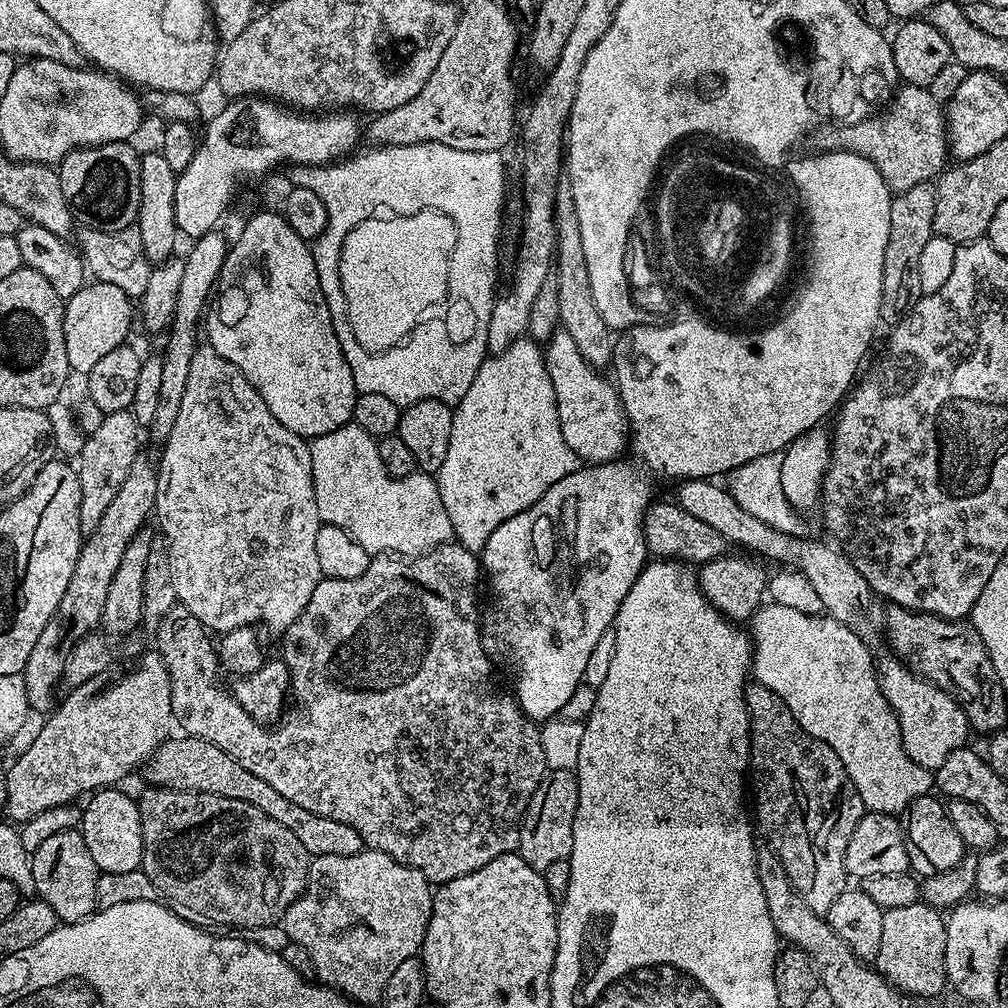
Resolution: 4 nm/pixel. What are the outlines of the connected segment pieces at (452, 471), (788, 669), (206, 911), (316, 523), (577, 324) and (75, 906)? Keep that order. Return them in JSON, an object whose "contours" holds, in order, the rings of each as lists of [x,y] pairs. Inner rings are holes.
{"contours":[[[[527,334],[520,336],[506,350],[485,358],[482,366],[478,366],[478,374],[474,374],[474,382],[470,382],[470,390],[452,408],[450,447],[442,461],[438,483],[455,543],[477,554],[483,552],[486,538],[494,534],[497,526],[531,508],[554,482],[566,478],[577,467],[574,450],[562,438],[554,386],[544,365],[541,345]]],[[[768,602],[752,615],[750,635],[750,672],[755,683],[778,694],[778,698],[786,702],[790,714],[794,714],[798,726],[802,726],[806,734],[826,742],[826,746],[842,758],[842,766],[846,766],[846,774],[850,782],[854,782],[867,811],[900,814],[915,796],[927,796],[933,791],[933,773],[915,764],[902,746],[898,718],[880,689],[877,661],[874,656],[872,660],[871,650],[856,630],[827,614],[811,616],[790,606]]],[[[155,786],[145,787],[145,792],[138,796],[140,805],[140,821],[142,822],[142,870],[146,874],[146,878],[150,878],[150,882],[154,882],[157,893],[170,905],[173,912],[176,912],[186,922],[197,926],[212,926],[208,924],[221,924],[224,930],[247,930],[257,928],[258,925],[270,926],[274,921],[283,921],[288,904],[282,902],[273,910],[272,916],[268,916],[268,891],[272,888],[272,883],[284,875],[288,880],[299,881],[302,876],[302,868],[296,864],[280,865],[276,860],[268,860],[268,852],[272,856],[276,856],[280,852],[280,848],[276,844],[272,844],[268,848],[268,832],[280,834],[284,832],[284,828],[278,822],[274,822],[274,818],[270,818],[266,814],[262,814],[262,810],[258,810],[258,806],[250,806],[250,802],[238,802],[234,798],[222,798],[214,794],[202,794],[201,792],[179,792],[173,788],[157,788]]],[[[211,346],[197,347],[194,358],[190,361],[190,375],[186,381],[186,395],[182,397],[182,407],[178,410],[178,418],[174,422],[174,430],[170,430],[167,440],[163,441],[164,453],[159,453],[158,494],[156,495],[155,519],[160,519],[162,539],[168,549],[172,585],[176,591],[179,607],[190,610],[194,618],[205,628],[216,634],[223,634],[241,628],[247,624],[259,625],[259,620],[276,634],[283,633],[304,612],[306,602],[310,602],[310,594],[314,594],[314,586],[322,579],[318,566],[318,530],[322,523],[318,514],[318,502],[314,498],[314,482],[310,454],[305,437],[296,436],[274,414],[270,414],[270,406],[262,402],[262,394],[250,386],[250,382],[226,358],[222,358]]],[[[566,182],[556,185],[554,226],[556,227],[554,287],[562,330],[570,334],[574,346],[578,346],[578,354],[582,354],[582,358],[586,358],[586,362],[590,362],[592,368],[607,369],[612,363],[616,336],[613,329],[608,328],[606,322],[602,322],[602,314],[598,314],[598,306],[594,306],[594,294],[590,294],[590,274],[586,271],[586,256],[582,254],[582,234],[578,230],[578,214],[574,210],[572,188]]],[[[62,830],[62,834],[46,838],[46,842],[31,853],[31,858],[35,895],[54,910],[57,921],[77,924],[97,911],[96,887],[101,871],[94,858],[90,858],[90,850],[86,850],[86,842],[79,830]]]]}

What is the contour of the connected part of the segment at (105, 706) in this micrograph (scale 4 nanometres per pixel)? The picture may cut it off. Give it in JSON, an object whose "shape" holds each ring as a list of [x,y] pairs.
{"shape":[[[149,650],[133,672],[126,673],[105,692],[97,696],[79,696],[79,691],[72,690],[67,694],[69,696],[65,698],[64,705],[62,700],[59,707],[45,719],[49,720],[37,730],[28,749],[12,765],[7,765],[6,815],[9,821],[23,822],[34,818],[34,814],[42,814],[42,810],[79,801],[83,792],[91,794],[119,785],[119,780],[126,779],[136,767],[137,771],[156,748],[169,739],[168,727],[174,724],[170,706],[170,674],[166,670],[166,662],[162,662],[159,652],[155,650]]]}

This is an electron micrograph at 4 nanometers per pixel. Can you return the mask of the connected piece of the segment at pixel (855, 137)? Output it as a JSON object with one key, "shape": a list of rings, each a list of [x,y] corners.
{"shape":[[[916,84],[897,87],[886,110],[877,111],[867,120],[849,123],[845,128],[848,129],[840,136],[839,147],[874,162],[893,193],[935,181],[950,156],[941,101],[935,100],[927,88]]]}

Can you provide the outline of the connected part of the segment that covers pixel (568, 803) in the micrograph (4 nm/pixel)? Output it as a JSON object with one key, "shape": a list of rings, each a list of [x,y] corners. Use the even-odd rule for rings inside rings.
{"shape":[[[545,771],[520,822],[518,855],[535,872],[543,874],[546,866],[559,860],[567,860],[571,856],[574,846],[574,814],[578,814],[578,782],[575,771]]]}

